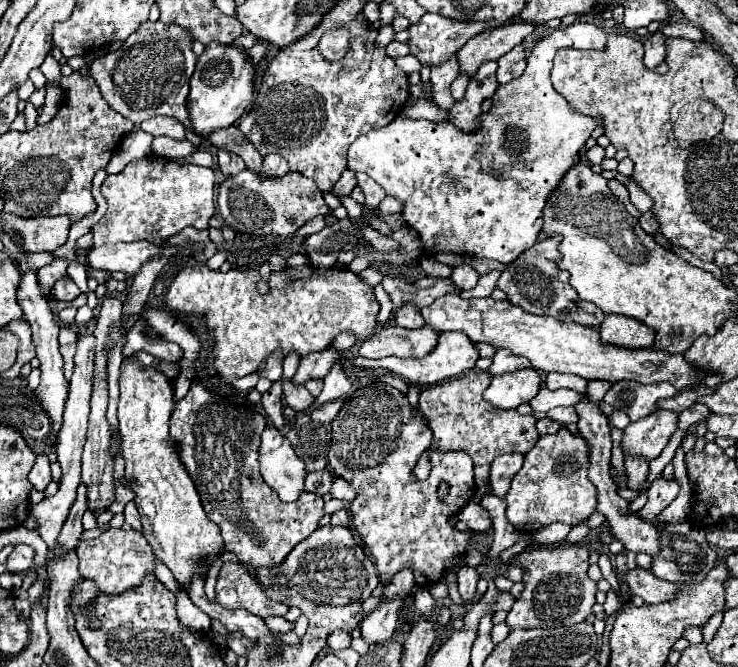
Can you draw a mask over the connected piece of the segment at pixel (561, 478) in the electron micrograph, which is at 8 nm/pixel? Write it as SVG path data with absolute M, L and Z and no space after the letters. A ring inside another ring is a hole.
M565 425L555 435L541 435L539 443L525 455L521 471L511 479L511 487L503 497L507 521L519 529L533 533L555 521L577 525L587 519L597 505L595 485L587 477L589 449L581 433L571 433Z

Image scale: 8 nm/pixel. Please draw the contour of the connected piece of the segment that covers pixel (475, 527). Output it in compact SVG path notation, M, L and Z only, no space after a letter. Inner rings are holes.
M469 501L459 513L457 513L457 517L459 517L459 521L463 521L471 531L475 531L475 533L485 533L485 531L489 531L491 527L493 527L493 521L491 521L491 517L489 517L489 513L481 507L481 505L477 505L477 503L473 503L473 501Z

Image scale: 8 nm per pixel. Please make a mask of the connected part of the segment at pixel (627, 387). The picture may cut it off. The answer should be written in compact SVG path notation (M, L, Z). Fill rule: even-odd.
M619 381L611 385L603 401L615 411L625 413L631 421L639 421L639 417L647 417L657 409L657 399L671 397L675 393L677 389L667 383L639 385L637 381Z

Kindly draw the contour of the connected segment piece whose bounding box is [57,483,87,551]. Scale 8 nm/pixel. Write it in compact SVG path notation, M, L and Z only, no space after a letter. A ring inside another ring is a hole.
M79 485L77 489L77 499L75 503L71 505L71 511L69 511L69 517L63 525L63 531L59 535L59 551L69 551L69 549L75 549L77 543L79 543L79 537L83 533L83 513L87 511L87 485Z

